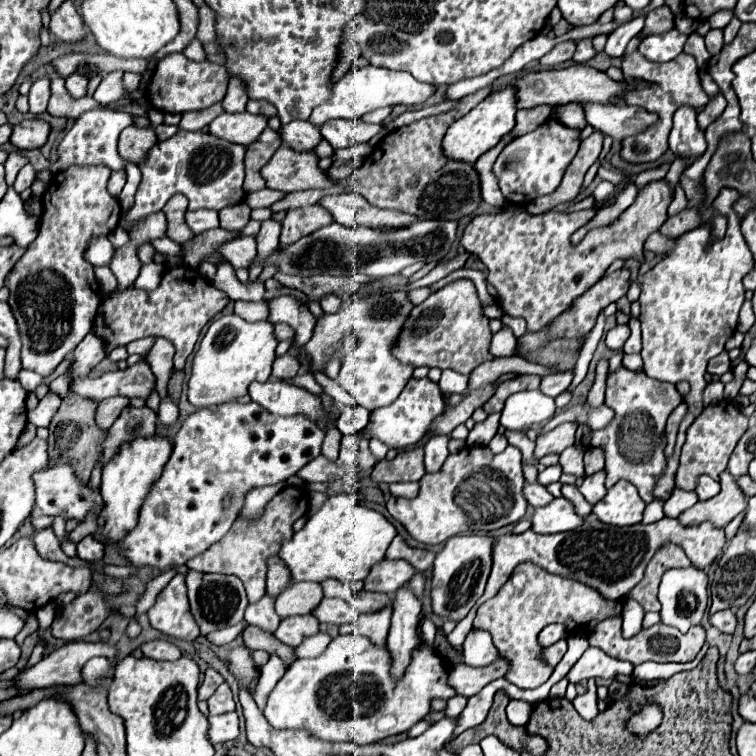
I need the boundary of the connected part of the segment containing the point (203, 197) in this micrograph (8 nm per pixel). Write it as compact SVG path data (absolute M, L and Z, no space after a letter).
M176 132L172 138L154 144L148 160L140 166L142 182L136 192L136 202L124 220L138 220L152 212L160 212L162 206L174 194L184 194L192 210L212 208L222 210L244 200L244 154L246 148L228 144L226 140L212 138L208 132Z

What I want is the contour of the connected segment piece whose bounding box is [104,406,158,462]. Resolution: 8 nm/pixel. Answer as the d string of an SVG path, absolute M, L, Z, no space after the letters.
M126 406L122 410L122 414L118 416L118 420L112 424L108 440L106 440L106 448L104 448L104 462L110 462L110 458L118 452L118 448L134 438L148 438L154 436L156 430L156 412L148 406L142 408L134 408L134 406Z

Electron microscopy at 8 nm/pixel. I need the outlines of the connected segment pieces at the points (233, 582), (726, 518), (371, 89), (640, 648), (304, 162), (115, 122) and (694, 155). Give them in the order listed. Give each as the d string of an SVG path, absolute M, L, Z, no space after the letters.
M188 572L186 576L188 584L188 600L192 608L192 616L196 624L204 630L202 634L214 632L216 628L234 626L244 620L244 608L248 606L248 598L244 592L244 586L236 576L224 576L224 574L200 574L200 572Z
M720 474L720 494L710 498L708 502L696 502L690 510L686 510L678 520L684 526L694 526L700 522L712 522L714 526L726 526L734 516L746 510L748 498L744 492L738 488L736 480L728 474Z
M366 66L366 68L354 68L352 72L348 72L342 80L338 80L332 86L332 96L326 104L318 106L312 110L310 114L310 122L314 126L322 126L328 120L334 118L346 118L346 120L360 120L364 114L382 108L382 106L396 106L396 104L404 104L404 106L420 106L426 98L432 96L432 86L430 84L420 84L416 78L408 76L408 72L394 72L394 70L386 70L386 68L378 68L378 66Z
M612 616L608 620L602 620L588 638L590 646L600 648L602 652L606 652L612 658L628 660L630 664L642 664L642 662L648 662L648 660L652 660L652 662L692 662L706 642L706 632L704 632L702 626L692 626L688 630L688 634L680 634L680 630L658 622L650 628L646 628L646 630L640 630L632 638L624 638L620 624L622 624L620 616Z
M282 144L270 162L260 170L266 180L266 188L280 190L284 194L308 188L328 188L332 180L318 168L318 156L312 152L292 152Z
M96 108L96 110L88 110L84 112L80 118L76 118L76 122L72 124L72 128L68 130L68 134L62 138L62 142L58 144L58 160L50 166L50 172L64 172L68 170L72 164L74 166L108 166L112 170L120 170L124 168L124 160L118 154L118 136L120 132L132 124L132 116L124 114L124 112L112 112L112 110L104 110L104 108Z
M688 106L676 110L670 132L670 150L676 157L687 159L684 170L706 152L706 138L704 130L700 130L696 124L696 110Z

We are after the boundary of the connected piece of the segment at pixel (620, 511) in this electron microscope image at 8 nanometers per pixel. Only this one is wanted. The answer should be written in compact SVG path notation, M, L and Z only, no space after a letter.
M626 480L616 482L604 500L600 500L592 512L598 516L600 522L610 524L610 526L632 526L642 522L642 512L644 512L644 500L640 500L640 494L632 484Z

